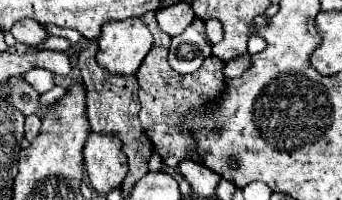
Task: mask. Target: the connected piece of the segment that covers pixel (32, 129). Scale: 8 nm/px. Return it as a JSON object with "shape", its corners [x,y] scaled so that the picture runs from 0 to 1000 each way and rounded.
{"shape":[[[91,570],[73,590],[70,685],[91,710],[114,670],[120,595],[108,570]]]}

